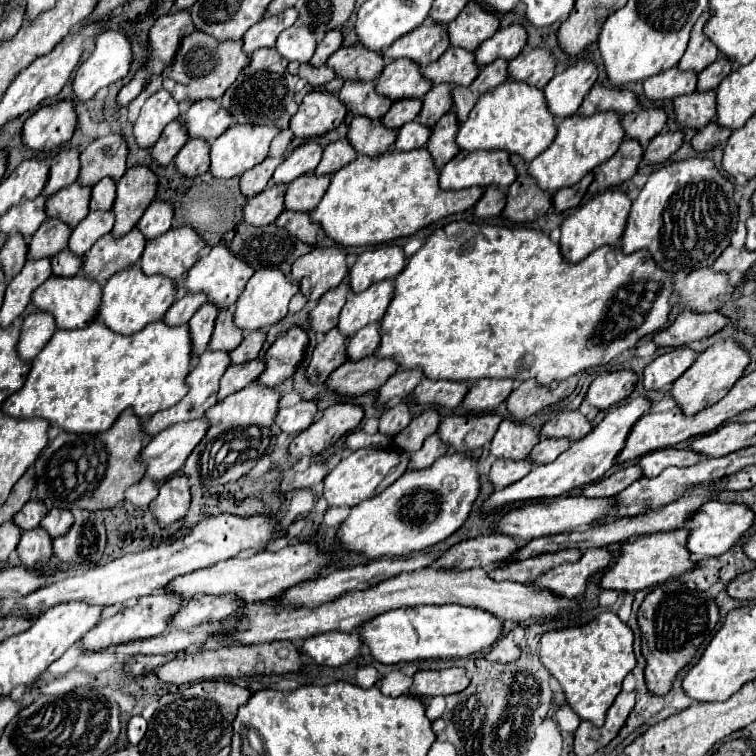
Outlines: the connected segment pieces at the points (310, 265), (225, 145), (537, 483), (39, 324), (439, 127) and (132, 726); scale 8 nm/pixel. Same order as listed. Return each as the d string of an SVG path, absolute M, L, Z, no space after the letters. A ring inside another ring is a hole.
M340 246L314 248L294 262L290 278L300 282L300 294L314 304L324 292L336 288L348 276L346 256L346 250Z
M234 124L234 126L230 126L222 136L218 136L212 142L210 172L218 178L232 178L232 176L244 174L246 170L250 170L256 164L266 160L270 142L278 132L280 132L278 126L268 126L268 124Z
M638 396L638 398L632 398L632 400L626 400L626 402L620 402L618 406L610 408L604 416L604 420L584 438L576 440L564 454L558 456L558 460L550 462L550 464L536 464L532 468L532 472L528 476L524 476L522 480L502 488L502 490L496 490L484 504L484 510L492 510L496 506L502 506L502 504L514 504L514 502L526 502L526 500L544 500L544 498L556 498L556 496L562 496L570 490L576 490L580 486L586 486L594 480L600 480L612 466L614 466L614 460L616 456L622 452L624 444L626 444L626 438L632 430L632 426L638 422L640 416L644 416L648 410L650 410L652 402L646 398L646 396Z
M32 312L30 316L24 318L22 330L20 330L20 342L18 342L18 354L24 360L32 360L52 338L56 332L54 326L54 316L46 312Z
M452 110L446 116L442 116L440 122L432 128L432 136L426 148L434 156L434 162L438 168L442 168L460 152L456 144L456 132L458 132L458 118Z
M132 716L128 722L128 742L138 744L142 740L142 736L146 734L146 726L148 726L148 722L142 716Z

